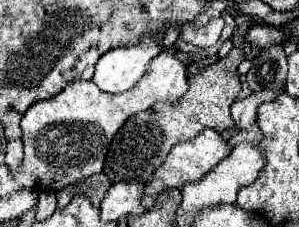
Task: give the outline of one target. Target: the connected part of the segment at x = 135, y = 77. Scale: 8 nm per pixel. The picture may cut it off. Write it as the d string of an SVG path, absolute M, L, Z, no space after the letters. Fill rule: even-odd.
M142 33L136 45L106 51L96 63L92 81L106 93L132 89L146 73L148 63L162 51L162 39L164 33Z

